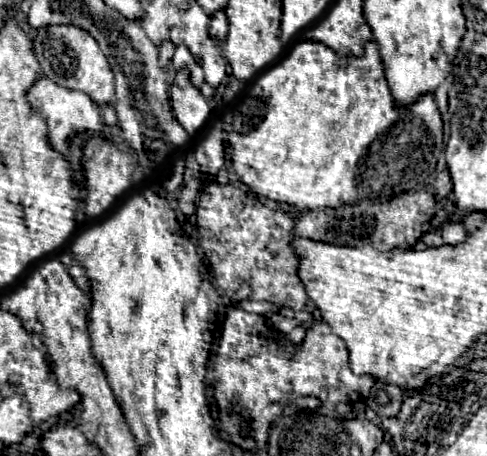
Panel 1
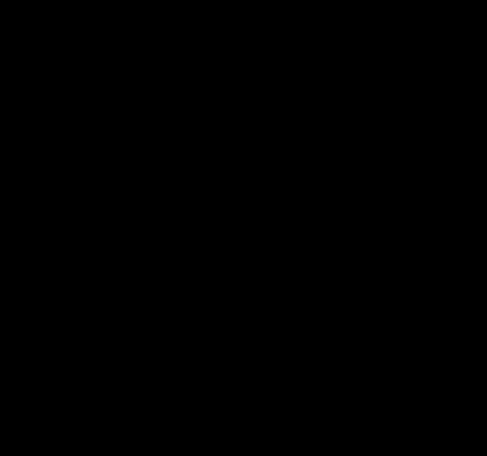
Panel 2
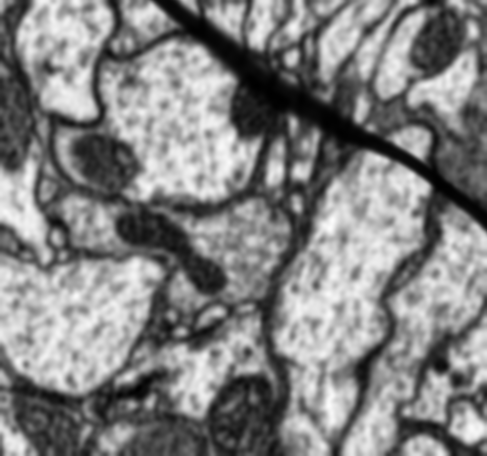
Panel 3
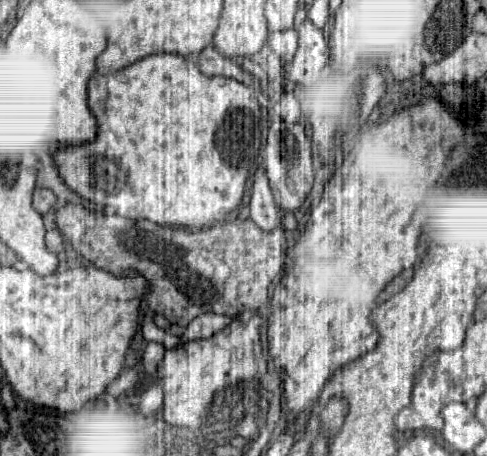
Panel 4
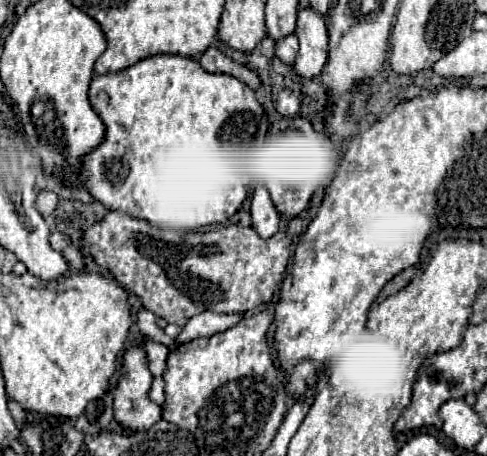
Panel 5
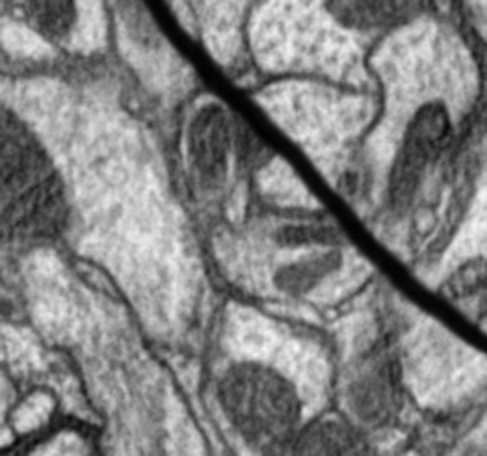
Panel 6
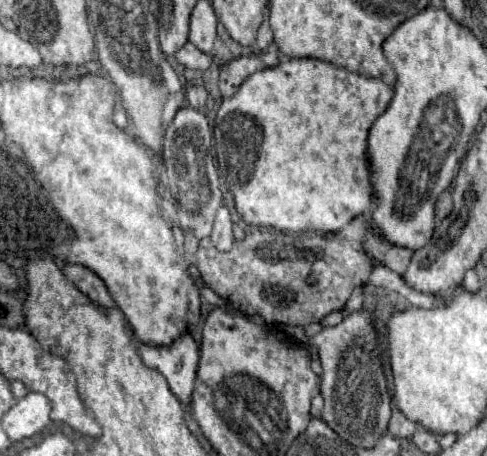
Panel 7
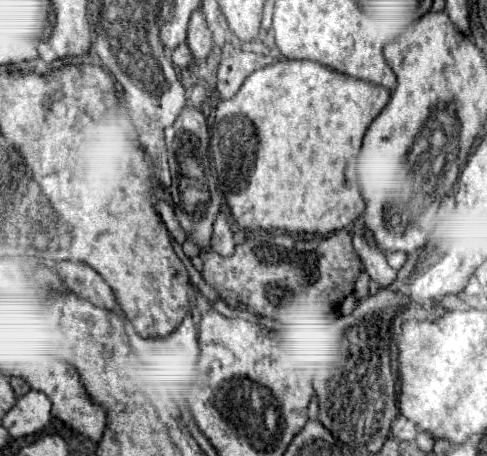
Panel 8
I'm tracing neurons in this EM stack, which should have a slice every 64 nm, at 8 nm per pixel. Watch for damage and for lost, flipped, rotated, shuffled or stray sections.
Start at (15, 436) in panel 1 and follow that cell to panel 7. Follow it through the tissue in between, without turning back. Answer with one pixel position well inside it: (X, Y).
(30, 415)

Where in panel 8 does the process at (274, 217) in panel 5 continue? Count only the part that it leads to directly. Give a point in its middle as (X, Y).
(223, 243)

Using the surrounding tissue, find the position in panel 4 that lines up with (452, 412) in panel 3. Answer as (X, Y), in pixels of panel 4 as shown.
(446, 420)

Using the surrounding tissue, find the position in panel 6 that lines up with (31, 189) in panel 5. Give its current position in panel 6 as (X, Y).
(440, 204)

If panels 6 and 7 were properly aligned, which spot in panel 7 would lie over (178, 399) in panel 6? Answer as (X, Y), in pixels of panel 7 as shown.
(172, 405)

